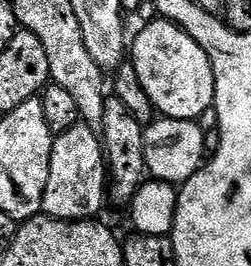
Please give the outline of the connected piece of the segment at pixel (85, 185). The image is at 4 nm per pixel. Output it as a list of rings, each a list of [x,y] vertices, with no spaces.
[[[76,123],[71,128],[63,131],[61,134],[54,136],[53,138],[53,150],[51,151],[51,167],[47,171],[47,187],[45,188],[45,194],[43,195],[43,203],[41,204],[44,216],[54,217],[57,221],[87,221],[98,216],[97,212],[101,208],[106,208],[107,205],[107,174],[105,171],[105,150],[103,148],[103,142],[99,136],[98,130],[93,129],[89,125],[83,125],[83,123]]]

